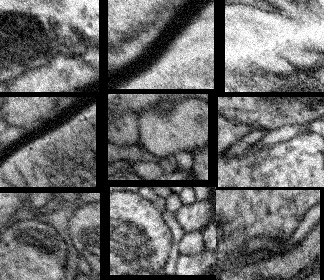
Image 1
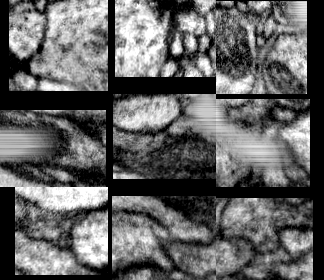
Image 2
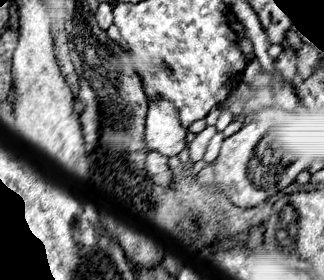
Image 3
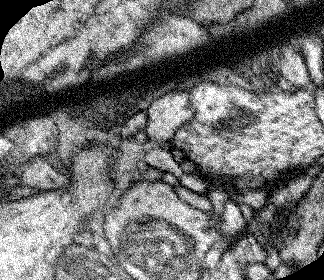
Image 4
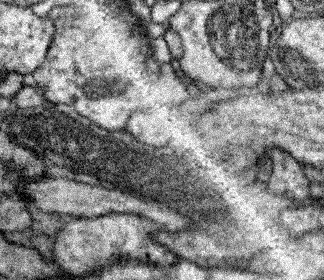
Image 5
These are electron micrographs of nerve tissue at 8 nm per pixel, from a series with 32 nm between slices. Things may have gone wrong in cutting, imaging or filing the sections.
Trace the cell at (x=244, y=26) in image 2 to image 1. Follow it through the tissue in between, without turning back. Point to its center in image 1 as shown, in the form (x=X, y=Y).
(x=127, y=231)

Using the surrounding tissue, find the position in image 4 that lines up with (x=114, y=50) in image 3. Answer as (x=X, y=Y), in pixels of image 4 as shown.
(x=260, y=75)

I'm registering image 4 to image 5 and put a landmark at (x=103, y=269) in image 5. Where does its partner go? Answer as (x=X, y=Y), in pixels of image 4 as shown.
(x=152, y=30)

